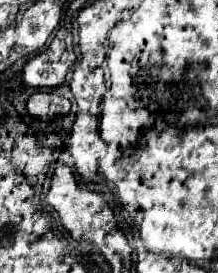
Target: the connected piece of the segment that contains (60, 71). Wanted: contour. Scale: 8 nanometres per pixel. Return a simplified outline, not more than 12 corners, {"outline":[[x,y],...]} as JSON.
{"outline":[[71,30],[25,64],[23,82],[57,88],[75,58]]}

